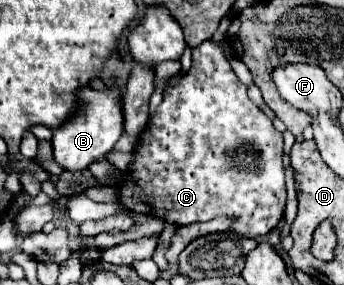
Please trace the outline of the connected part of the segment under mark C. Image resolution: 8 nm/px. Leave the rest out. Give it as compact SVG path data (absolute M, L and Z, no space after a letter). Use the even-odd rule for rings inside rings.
M230 17L222 21L212 39L192 49L190 71L176 87L166 89L162 103L138 139L130 175L120 185L120 203L136 213L148 213L176 225L210 221L218 215L234 215L238 217L238 223L234 225L236 233L244 237L260 237L278 225L286 205L282 163L284 139L282 133L274 129L272 121L248 99L246 87L230 67L224 49L220 47L228 27Z

